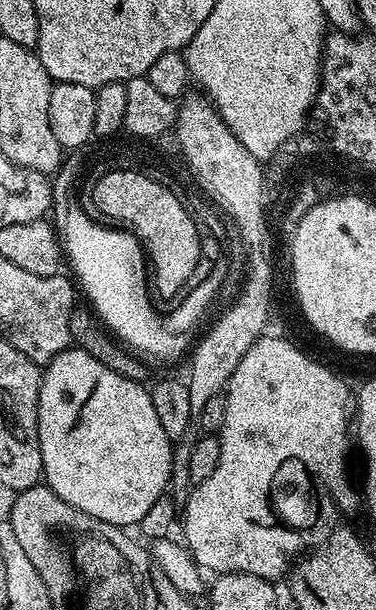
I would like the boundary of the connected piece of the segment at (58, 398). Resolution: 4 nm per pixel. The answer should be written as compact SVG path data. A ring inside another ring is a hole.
M72 347L61 351L53 360L48 361L42 370L43 382L39 392L39 406L37 415L39 416L39 442L41 443L41 463L43 464L42 480L50 487L54 493L65 503L85 511L85 515L93 515L93 519L101 519L105 523L113 523L120 527L135 527L157 503L157 499L168 492L168 485L171 477L171 455L173 448L172 438L165 435L165 427L161 427L161 419L157 419L157 410L153 407L153 399L146 384L125 378L115 370L105 367L104 363L99 363L97 359L86 354L82 349Z

